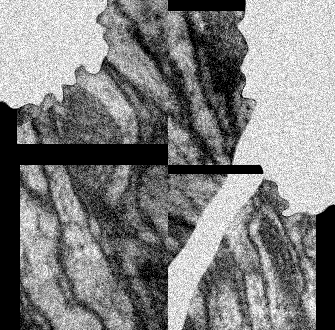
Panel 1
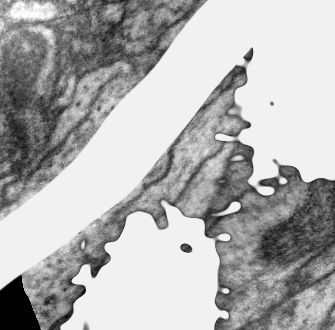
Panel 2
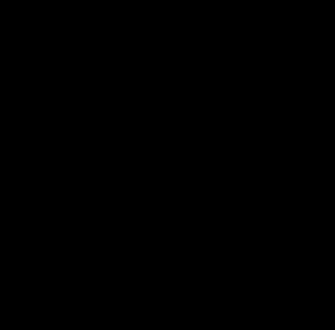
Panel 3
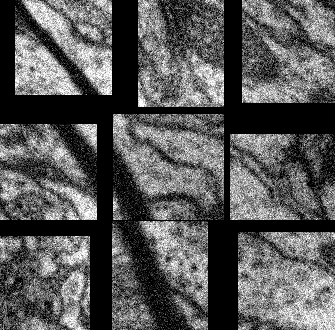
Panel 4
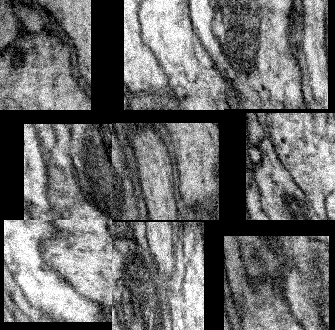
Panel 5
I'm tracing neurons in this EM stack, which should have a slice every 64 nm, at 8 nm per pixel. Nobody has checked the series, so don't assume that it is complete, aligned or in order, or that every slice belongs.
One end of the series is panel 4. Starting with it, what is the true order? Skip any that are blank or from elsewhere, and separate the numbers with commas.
4, 2, 1, 5

